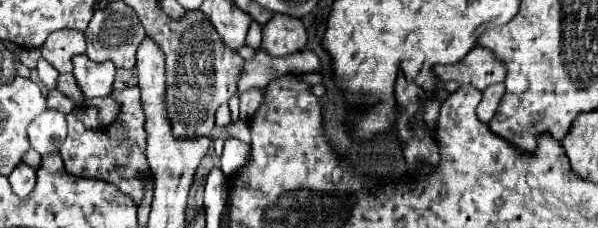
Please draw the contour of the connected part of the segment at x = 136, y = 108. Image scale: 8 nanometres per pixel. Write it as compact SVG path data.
M128 87L124 91L114 91L110 96L122 105L118 119L104 129L90 129L76 115L70 113L66 117L68 137L60 147L60 155L68 173L104 179L116 185L122 193L130 195L136 205L140 205L146 193L146 183L152 181L152 173L146 161L146 115L140 107L140 89Z

